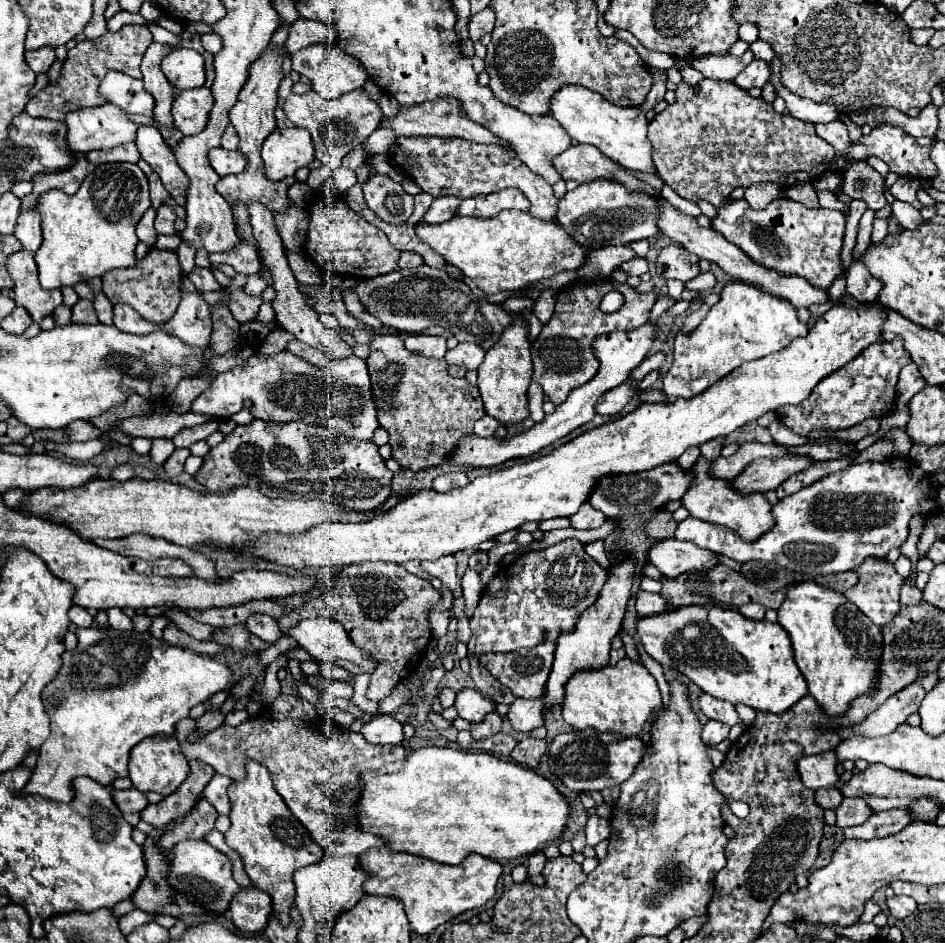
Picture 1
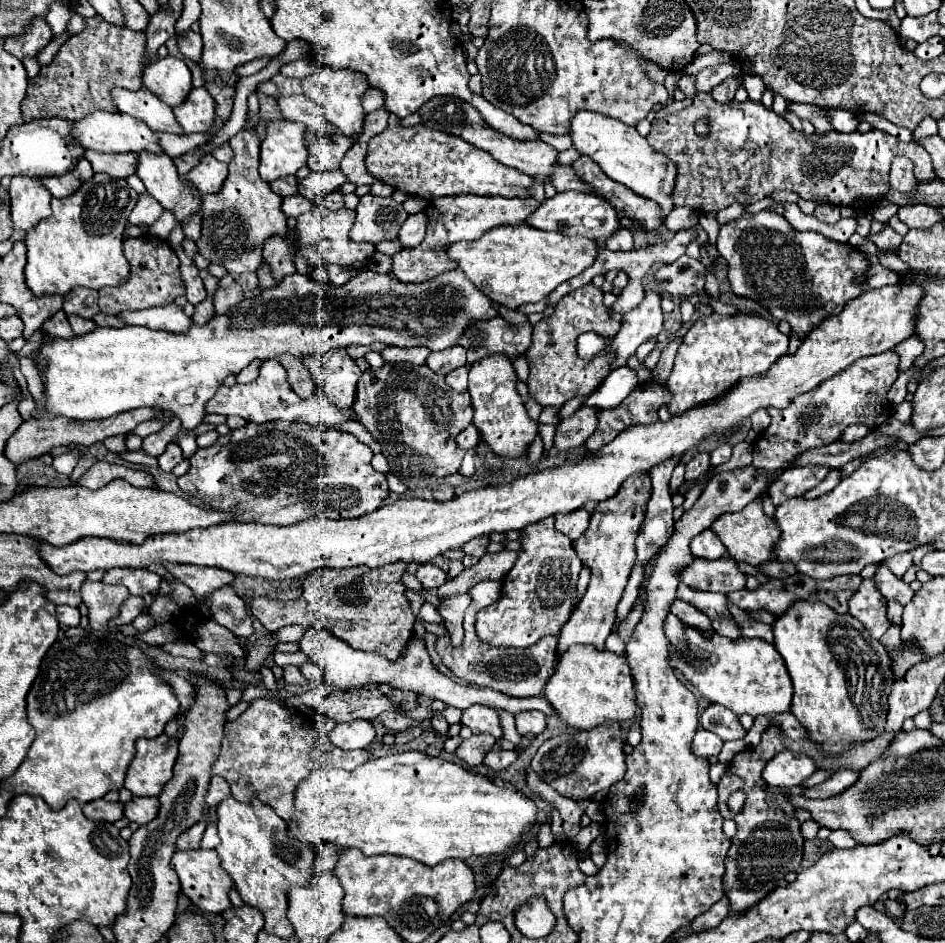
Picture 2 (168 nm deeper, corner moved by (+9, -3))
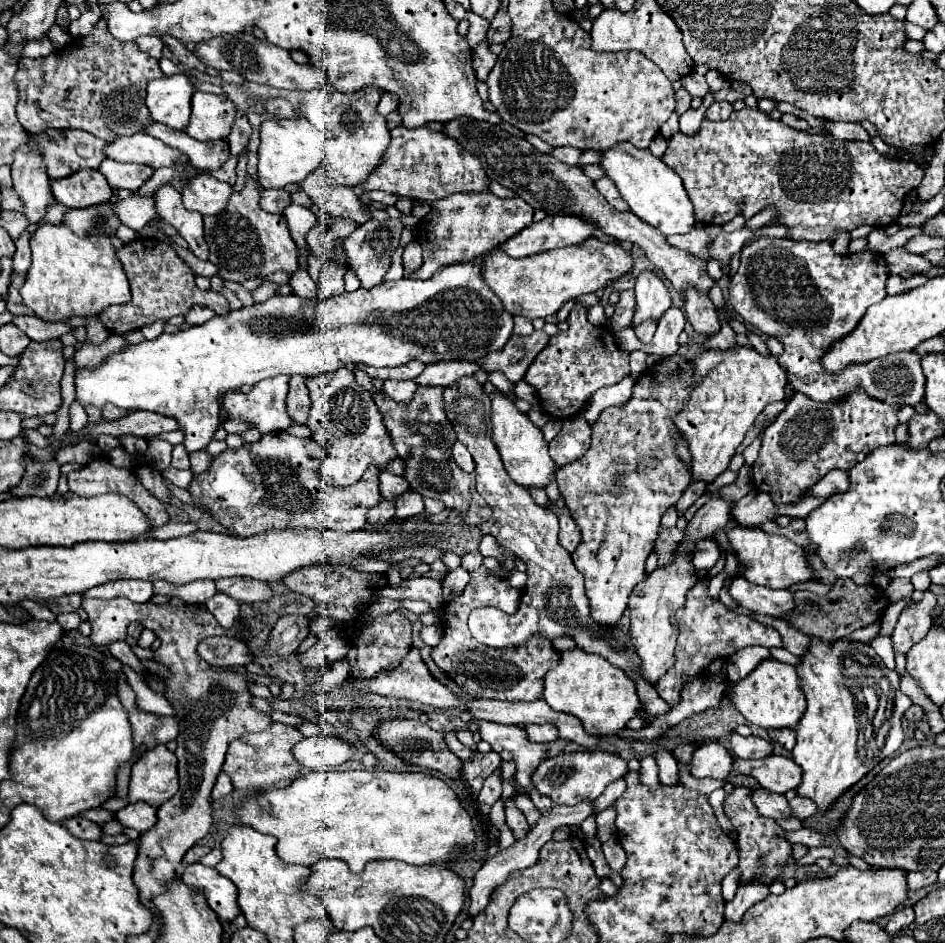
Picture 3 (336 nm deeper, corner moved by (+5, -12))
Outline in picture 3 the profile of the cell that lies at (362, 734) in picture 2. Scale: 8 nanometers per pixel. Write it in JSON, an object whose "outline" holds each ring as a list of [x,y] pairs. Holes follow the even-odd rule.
{"outline":[[[311,736],[293,748],[295,758],[309,770],[333,770],[335,766],[355,758],[357,748],[345,738]]]}

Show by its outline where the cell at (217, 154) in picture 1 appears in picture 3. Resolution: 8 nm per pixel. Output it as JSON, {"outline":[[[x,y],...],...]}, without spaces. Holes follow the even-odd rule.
{"outline":[[[209,172],[197,174],[183,188],[183,204],[189,210],[197,210],[201,214],[219,214],[225,206],[233,188],[227,182],[217,182]]]}

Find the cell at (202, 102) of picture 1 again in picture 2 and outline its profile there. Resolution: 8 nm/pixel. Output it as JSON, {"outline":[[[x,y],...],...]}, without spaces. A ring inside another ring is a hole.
{"outline":[[[195,87],[183,105],[173,109],[173,113],[187,135],[205,133],[215,123],[215,99],[205,87]]]}

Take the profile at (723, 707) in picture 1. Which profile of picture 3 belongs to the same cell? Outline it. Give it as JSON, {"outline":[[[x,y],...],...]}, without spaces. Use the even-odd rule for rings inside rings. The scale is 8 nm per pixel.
{"outline":[[[735,730],[729,738],[729,748],[733,756],[737,758],[765,758],[773,752],[771,742],[759,738],[759,736],[741,736]]]}

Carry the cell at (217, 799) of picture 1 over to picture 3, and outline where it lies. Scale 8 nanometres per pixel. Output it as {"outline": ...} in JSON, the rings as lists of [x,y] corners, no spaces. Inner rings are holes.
{"outline":[[[221,772],[219,778],[217,778],[217,784],[215,784],[215,788],[213,788],[213,800],[221,800],[221,798],[225,798],[227,794],[231,794],[231,790],[233,790],[233,786],[231,786],[229,776]]]}

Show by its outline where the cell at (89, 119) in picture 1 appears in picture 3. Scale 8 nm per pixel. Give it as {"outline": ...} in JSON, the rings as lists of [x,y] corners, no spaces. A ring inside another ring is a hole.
{"outline":[[[133,134],[133,136],[117,136],[113,142],[107,142],[103,148],[105,156],[117,162],[137,162],[151,168],[175,166],[187,162],[185,154],[169,148],[161,140],[149,134]]]}

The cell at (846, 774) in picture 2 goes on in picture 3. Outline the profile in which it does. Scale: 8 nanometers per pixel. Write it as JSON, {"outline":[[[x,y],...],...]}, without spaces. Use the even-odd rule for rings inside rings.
{"outline":[[[795,796],[789,804],[791,804],[791,810],[793,810],[793,816],[799,818],[799,820],[809,818],[809,816],[813,816],[817,812],[817,806],[805,796]]]}

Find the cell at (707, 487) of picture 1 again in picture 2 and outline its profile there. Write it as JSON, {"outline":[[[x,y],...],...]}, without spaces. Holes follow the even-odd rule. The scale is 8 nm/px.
{"outline":[[[753,501],[753,503],[745,505],[745,509],[741,509],[739,513],[721,515],[713,523],[711,529],[719,535],[721,543],[725,543],[727,551],[731,553],[731,559],[737,561],[737,563],[749,563],[749,565],[757,567],[761,563],[777,559],[773,547],[781,539],[781,529],[777,529],[777,523],[763,513],[763,507],[761,507],[759,501]]]}

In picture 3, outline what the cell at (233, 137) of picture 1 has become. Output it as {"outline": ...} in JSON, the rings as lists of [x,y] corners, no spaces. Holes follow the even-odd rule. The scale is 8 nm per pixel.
{"outline":[[[231,156],[219,170],[211,170],[209,174],[215,176],[217,180],[223,180],[223,182],[229,182],[231,186],[235,184],[235,168],[237,168],[237,158]]]}

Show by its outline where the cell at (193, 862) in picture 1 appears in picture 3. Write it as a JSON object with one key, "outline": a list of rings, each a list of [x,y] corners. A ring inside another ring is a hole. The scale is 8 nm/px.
{"outline":[[[201,862],[189,864],[183,868],[181,880],[185,886],[199,890],[221,920],[231,922],[241,912],[237,906],[237,888],[225,876],[217,874],[215,868]]]}

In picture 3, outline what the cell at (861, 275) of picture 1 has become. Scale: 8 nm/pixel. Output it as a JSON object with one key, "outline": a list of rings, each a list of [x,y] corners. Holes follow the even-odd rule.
{"outline":[[[889,274],[887,276],[887,294],[901,294],[901,292],[907,292],[907,290],[911,290],[915,286],[925,284],[925,282],[927,282],[927,278],[921,276],[921,274],[913,276],[909,280],[905,280],[905,278],[897,276],[897,274]]]}

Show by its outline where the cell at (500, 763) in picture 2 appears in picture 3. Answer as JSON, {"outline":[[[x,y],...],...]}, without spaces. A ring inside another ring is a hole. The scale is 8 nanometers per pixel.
{"outline":[[[497,768],[493,774],[487,776],[477,800],[491,806],[491,804],[495,804],[499,800],[499,796],[501,796],[501,770]]]}

